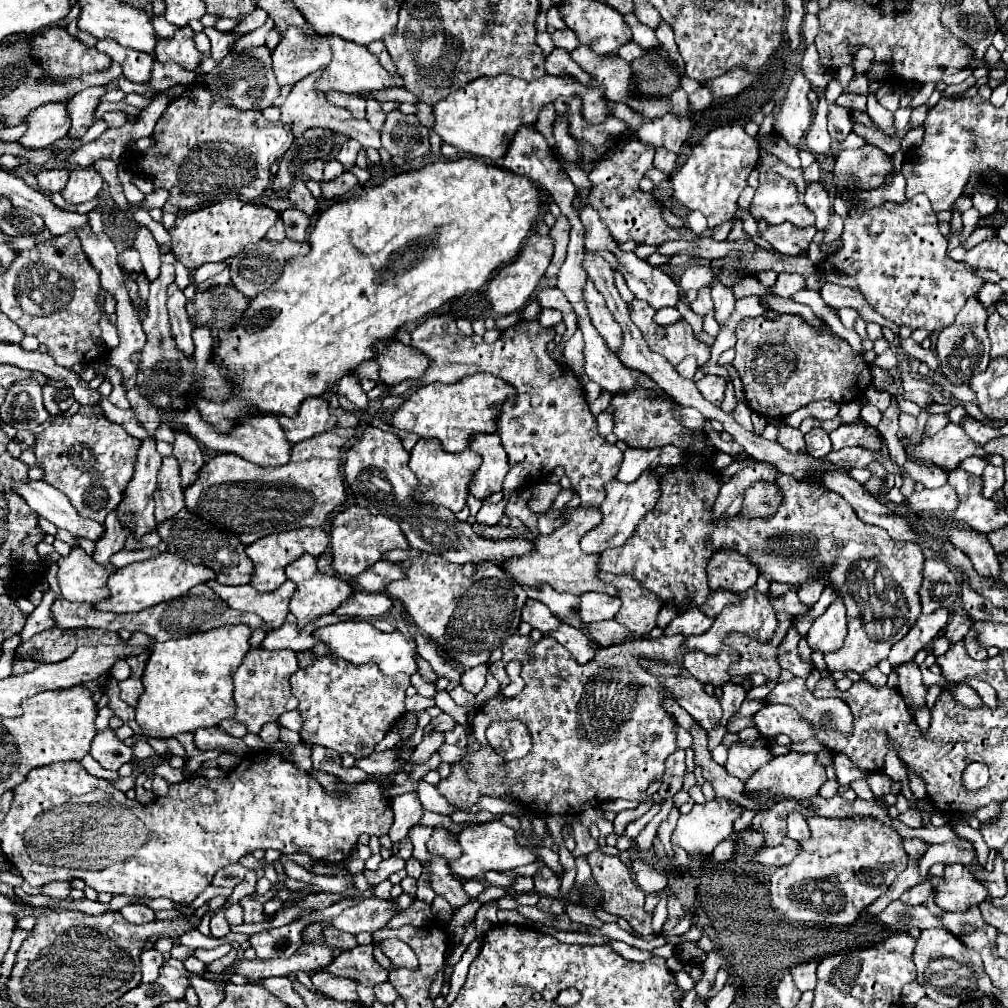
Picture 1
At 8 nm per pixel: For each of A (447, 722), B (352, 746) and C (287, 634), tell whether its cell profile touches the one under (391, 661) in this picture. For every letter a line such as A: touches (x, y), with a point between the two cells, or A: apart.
A: apart
B: touches (371, 663)
C: touches (326, 625)

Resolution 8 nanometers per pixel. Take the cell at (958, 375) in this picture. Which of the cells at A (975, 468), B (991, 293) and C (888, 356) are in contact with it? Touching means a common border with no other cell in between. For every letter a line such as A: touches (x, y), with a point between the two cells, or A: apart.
A: apart
B: touches (980, 301)
C: apart

